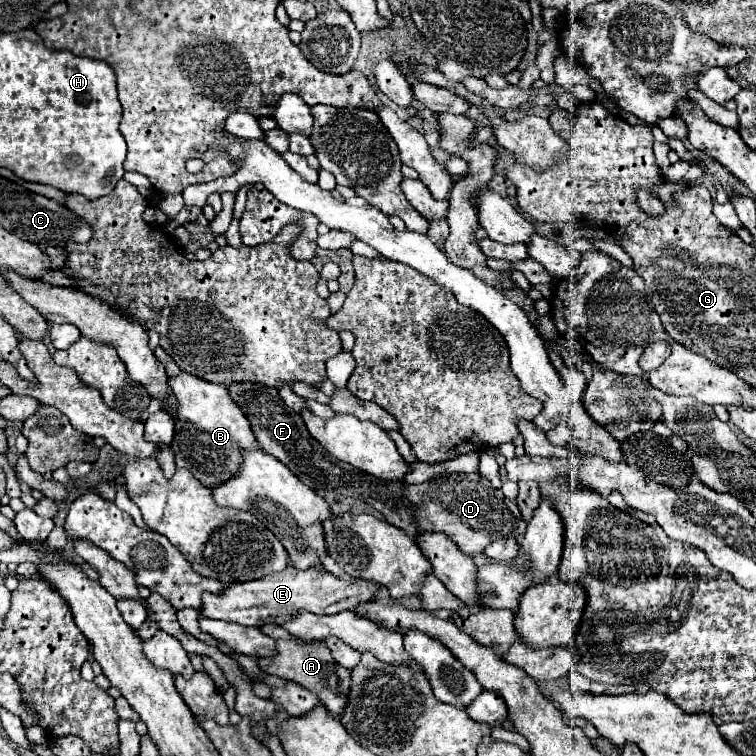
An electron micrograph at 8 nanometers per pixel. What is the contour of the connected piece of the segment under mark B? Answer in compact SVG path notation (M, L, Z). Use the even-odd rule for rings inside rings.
M180 373L178 377L170 377L168 385L172 387L172 391L178 397L178 413L176 413L176 433L174 433L174 441L172 441L172 451L176 455L176 467L186 467L190 469L190 473L204 485L204 487L218 487L222 483L226 483L228 479L232 479L242 465L242 451L244 449L260 449L256 435L246 419L246 415L242 413L242 409L232 401L228 389L224 385L214 385L208 383L200 377L194 377L190 373Z

